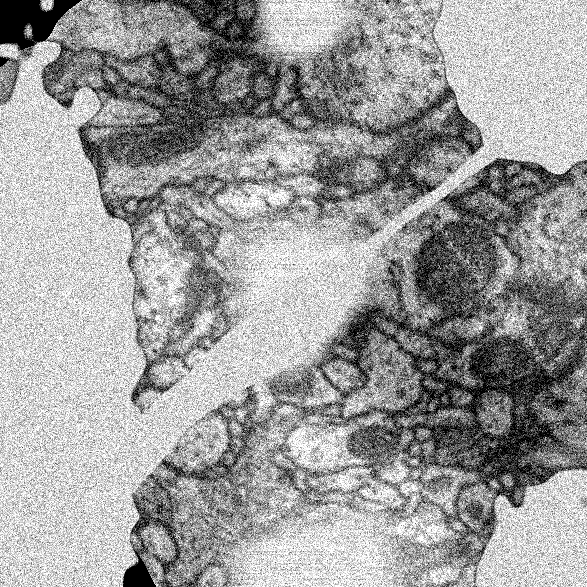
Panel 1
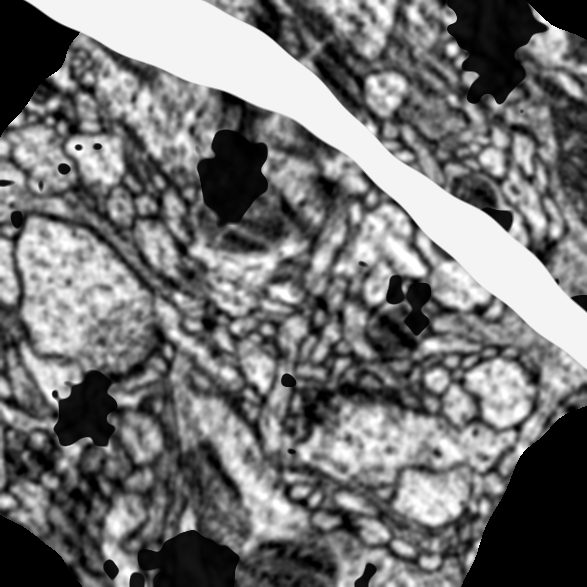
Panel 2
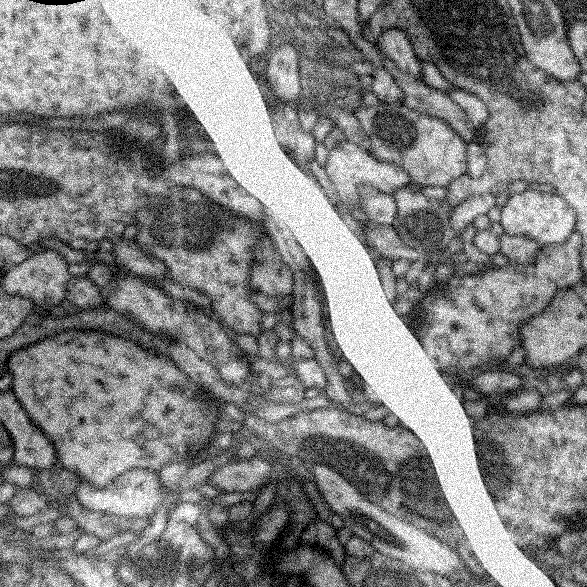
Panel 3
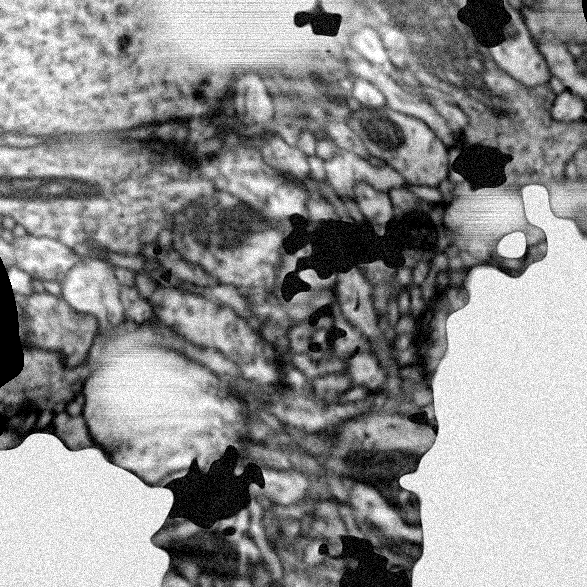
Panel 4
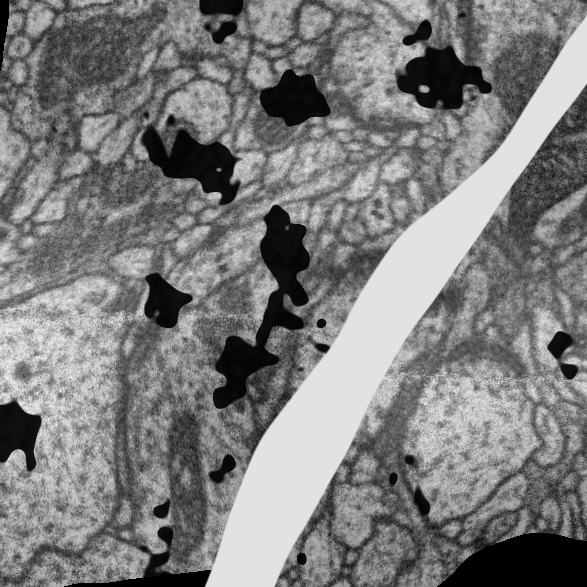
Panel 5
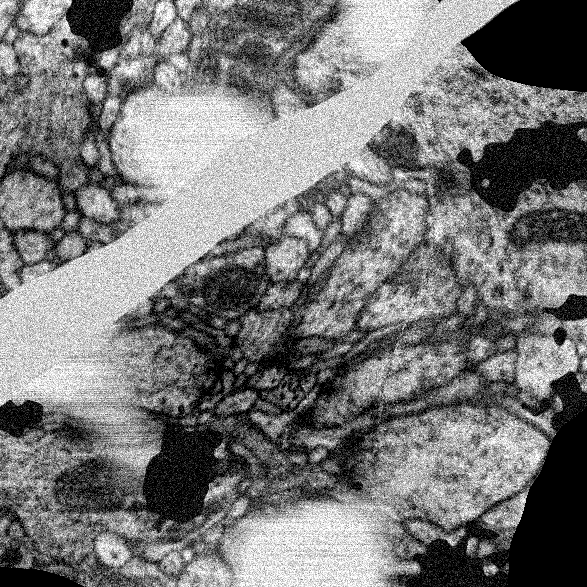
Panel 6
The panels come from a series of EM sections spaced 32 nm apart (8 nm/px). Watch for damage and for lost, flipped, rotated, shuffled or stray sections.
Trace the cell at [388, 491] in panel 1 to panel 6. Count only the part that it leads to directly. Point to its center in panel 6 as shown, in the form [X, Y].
[164, 11]

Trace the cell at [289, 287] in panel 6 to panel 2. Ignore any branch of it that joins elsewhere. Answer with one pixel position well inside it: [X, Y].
[355, 317]

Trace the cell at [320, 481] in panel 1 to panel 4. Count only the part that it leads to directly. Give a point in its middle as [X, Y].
[399, 100]

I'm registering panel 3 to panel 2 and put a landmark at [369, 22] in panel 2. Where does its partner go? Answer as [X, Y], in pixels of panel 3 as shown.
[244, 11]

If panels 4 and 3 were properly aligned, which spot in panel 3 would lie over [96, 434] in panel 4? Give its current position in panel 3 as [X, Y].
[33, 414]

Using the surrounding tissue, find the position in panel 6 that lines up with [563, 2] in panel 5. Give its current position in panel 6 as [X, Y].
[22, 501]

